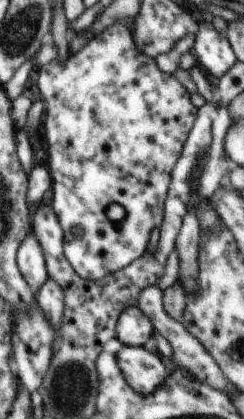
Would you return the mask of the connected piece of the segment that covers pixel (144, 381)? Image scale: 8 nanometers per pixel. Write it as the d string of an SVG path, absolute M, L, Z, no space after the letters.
M121 346L116 354L125 381L133 391L141 395L150 394L161 387L168 377L165 365L161 364L158 352L148 352L142 347Z

